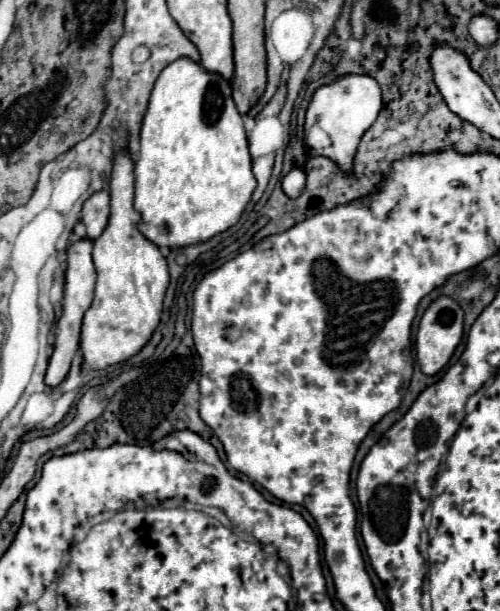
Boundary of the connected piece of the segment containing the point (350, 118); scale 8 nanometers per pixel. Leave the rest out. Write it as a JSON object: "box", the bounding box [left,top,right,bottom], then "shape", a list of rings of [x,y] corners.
{"box":[305,75,381,171],"shape":[[[341,75],[335,81],[321,85],[307,107],[305,115],[305,129],[311,125],[319,125],[331,139],[331,145],[319,151],[307,151],[309,155],[323,155],[333,159],[343,171],[351,171],[351,163],[357,151],[357,145],[363,137],[363,133],[375,123],[377,115],[381,111],[381,89],[375,79],[369,75]]]}

